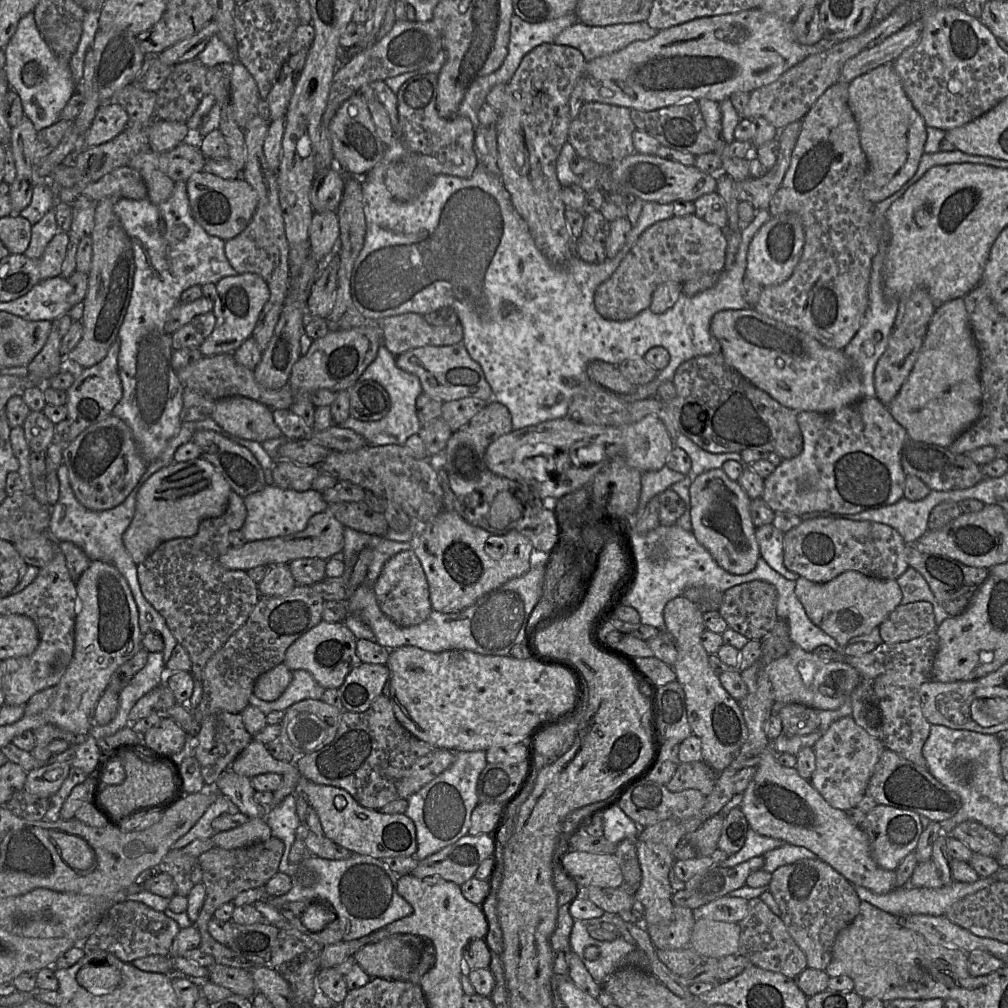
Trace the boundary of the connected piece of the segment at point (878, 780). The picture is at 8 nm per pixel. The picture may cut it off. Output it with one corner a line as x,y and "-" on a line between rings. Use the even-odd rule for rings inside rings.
885,749
877,762
866,795
872,797
878,805
914,812
939,823
951,819
962,806
960,796
939,782
928,768
918,766
890,749

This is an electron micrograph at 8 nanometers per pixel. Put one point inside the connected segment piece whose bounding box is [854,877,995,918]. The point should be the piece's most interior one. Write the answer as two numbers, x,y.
907,900

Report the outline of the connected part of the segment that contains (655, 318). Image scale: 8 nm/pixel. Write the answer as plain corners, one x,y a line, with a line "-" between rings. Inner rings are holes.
379,163
367,173
364,182
360,182
366,235
351,276
353,304
369,321
406,313
425,315
443,307
453,308
463,327
462,343
470,357
481,366
492,390
492,400
508,408
513,430
566,417
571,399
582,386
590,383
587,366
591,361
601,360
619,365
624,360
643,357
649,349
660,346
670,355
668,365
650,383
636,386
630,394
619,395
626,401
656,397
659,385
673,381
680,364
691,358
721,352
719,341
710,332
711,319
717,312
754,308
745,302
741,288
749,244
758,230
772,218
768,209
756,210
753,221
742,225
735,261
728,271
719,274
713,287
693,297
681,294
676,303
662,314
645,309
629,320
614,321
603,318
596,311
594,292
614,273
648,227
674,216
672,203
644,202
636,225
631,228
625,244
613,258
606,258
601,264
589,264
575,255
564,264
555,266
536,246
528,224
511,201
497,165
494,171
478,164
469,178
440,175
415,199
400,202
393,198
385,185
385,174
391,164
-
503,302
513,303
517,312
503,315

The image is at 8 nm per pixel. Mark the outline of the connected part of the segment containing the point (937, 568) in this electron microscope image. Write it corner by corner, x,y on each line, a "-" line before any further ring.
907,545
906,559
908,565
923,576
938,604
950,616
957,616
968,607
976,592
989,575
989,569
967,566
945,555
922,553
913,545

